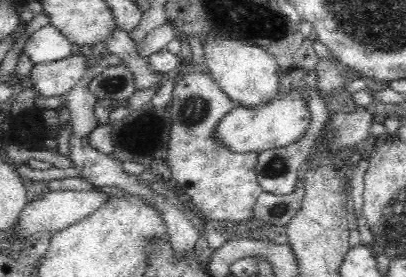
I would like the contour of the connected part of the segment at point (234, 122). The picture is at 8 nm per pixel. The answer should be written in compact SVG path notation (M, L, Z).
M292 90L280 91L272 101L264 103L262 107L248 109L234 104L230 113L224 115L218 122L213 137L236 154L262 152L272 148L286 147L298 141L306 133L310 120L308 105L306 106L302 96Z

